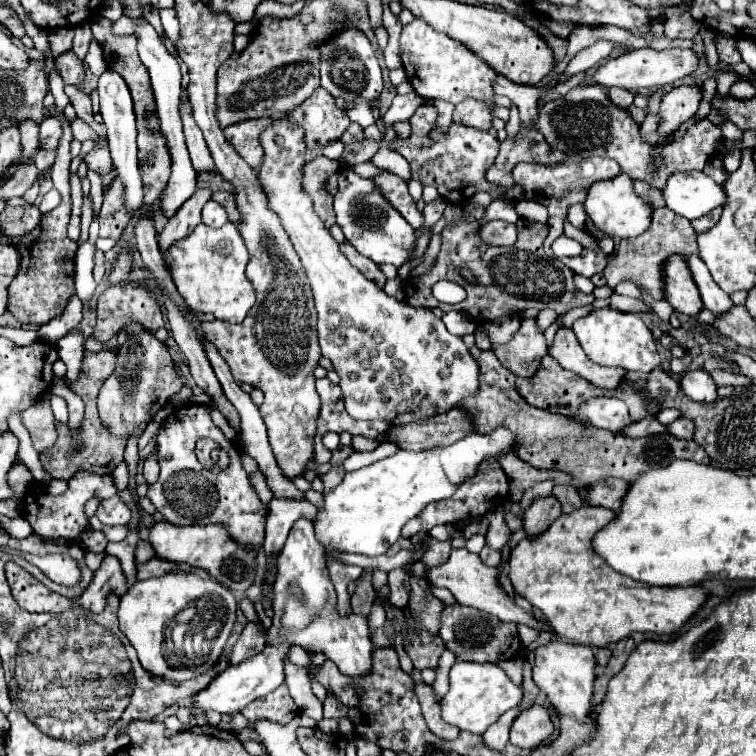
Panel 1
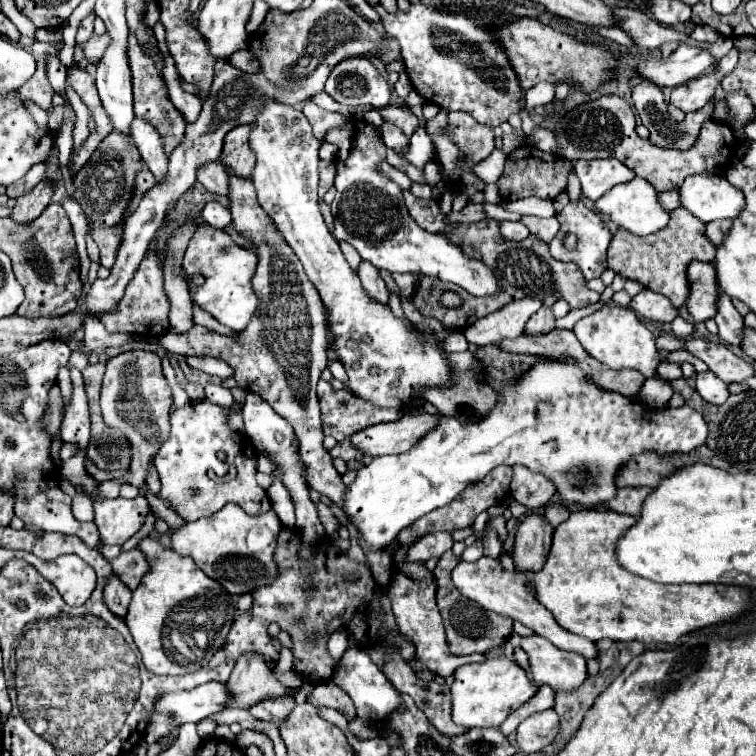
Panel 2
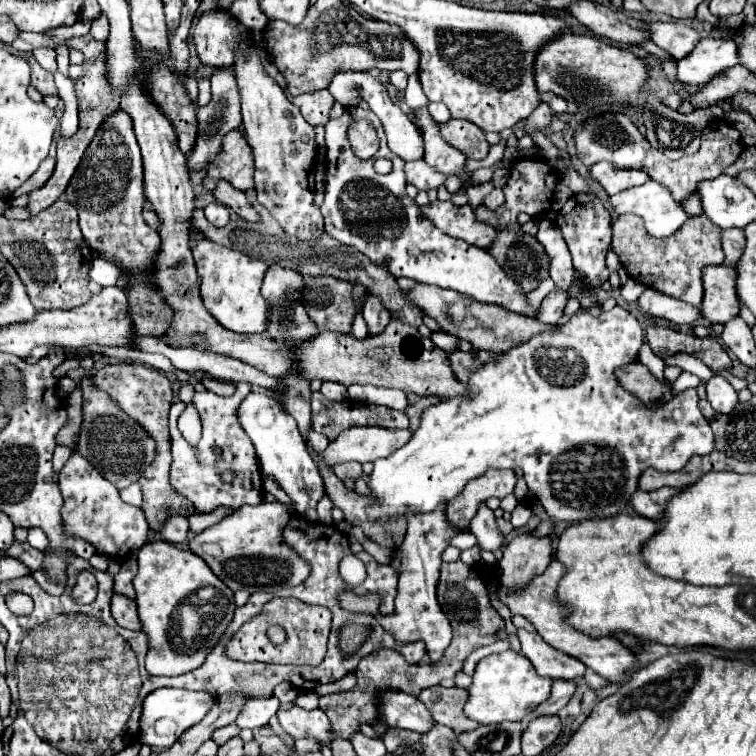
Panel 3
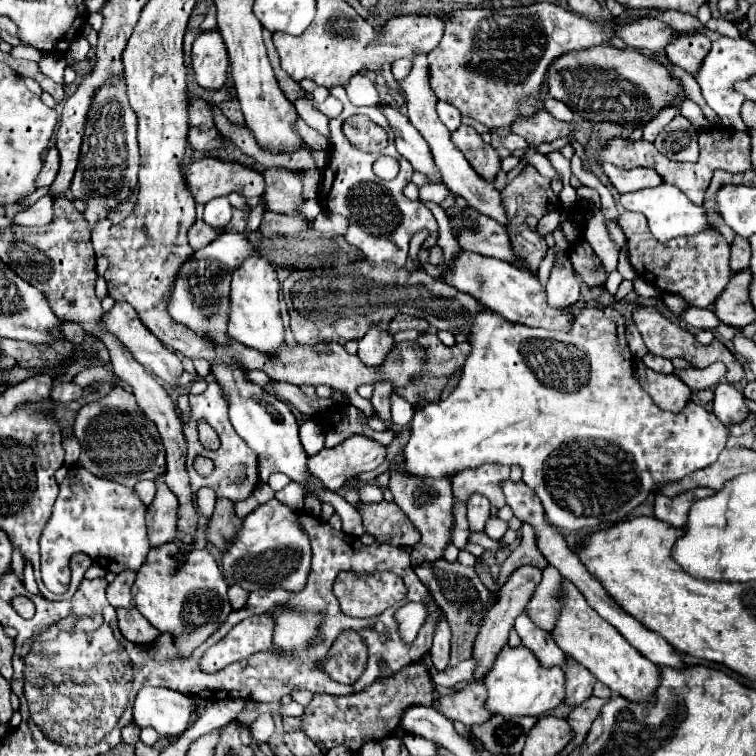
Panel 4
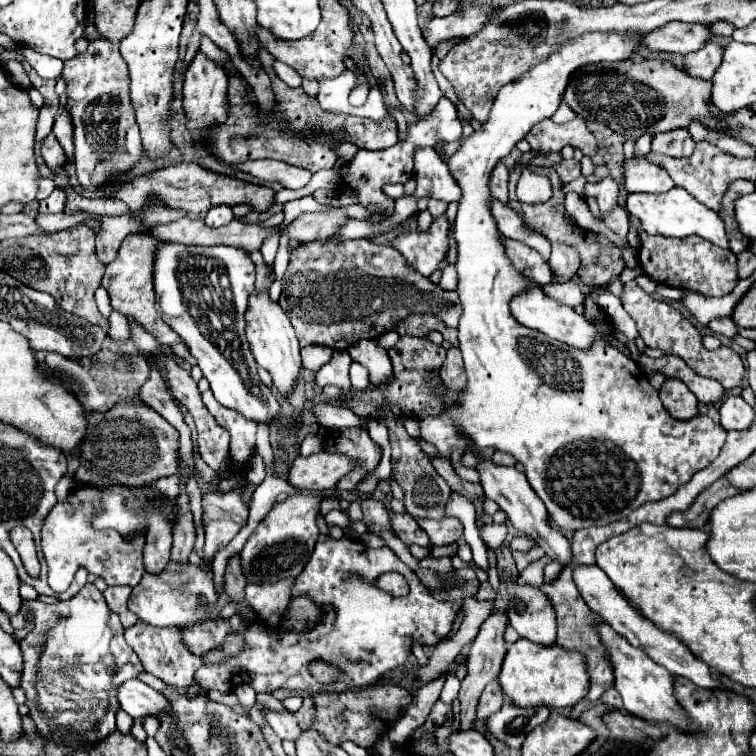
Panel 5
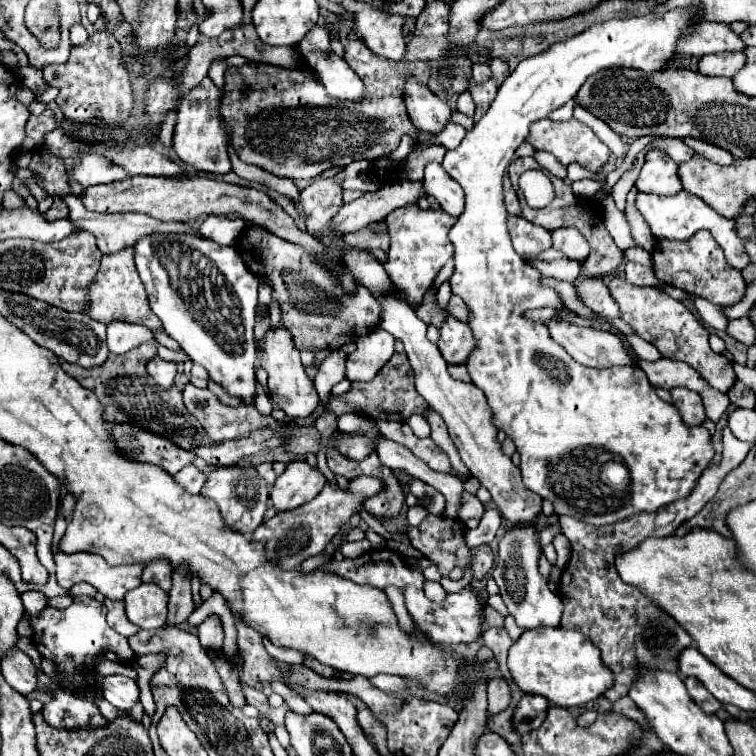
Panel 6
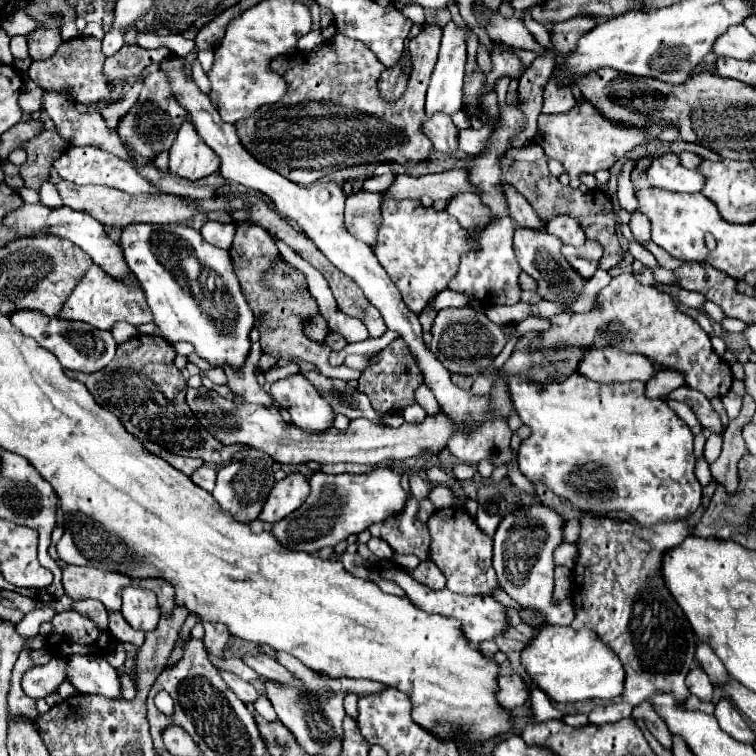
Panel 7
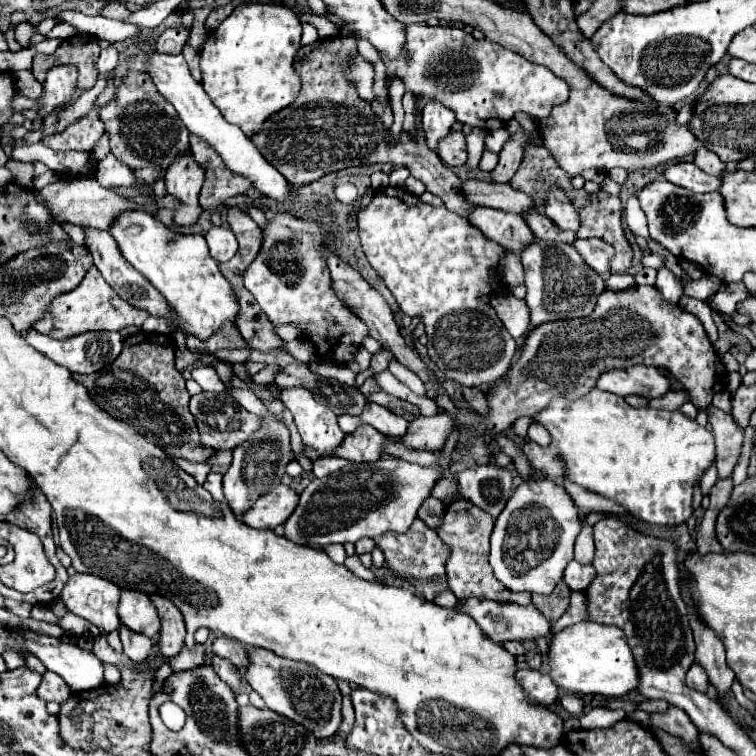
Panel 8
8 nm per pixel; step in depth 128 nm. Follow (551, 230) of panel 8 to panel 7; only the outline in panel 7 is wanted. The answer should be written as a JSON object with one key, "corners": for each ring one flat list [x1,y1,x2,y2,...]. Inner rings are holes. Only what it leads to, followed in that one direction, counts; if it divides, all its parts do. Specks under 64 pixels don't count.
{"corners":[[504,184,506,190,506,200,508,200,508,210,512,220,520,226,520,228,532,228,532,230,546,230,544,224,540,224,540,218,536,216,534,208,528,204,528,200,524,196,518,196,518,192,510,186]]}

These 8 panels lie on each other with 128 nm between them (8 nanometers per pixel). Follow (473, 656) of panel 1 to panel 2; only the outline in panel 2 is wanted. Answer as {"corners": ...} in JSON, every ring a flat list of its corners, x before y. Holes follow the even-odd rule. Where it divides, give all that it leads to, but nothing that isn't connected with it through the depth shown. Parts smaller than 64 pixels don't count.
{"corners":[[452,550,444,552,440,562,434,568,434,576,438,580,438,594,436,594,436,602,440,608,440,614,444,618,446,624,446,636,448,636,448,646,452,656,468,656,474,652,484,652,488,648,492,648,492,614,484,612,484,608,480,608,478,604,472,604,472,600,460,596,460,592,456,592,456,586,452,584,452,568,456,568,456,564,460,562,458,556,452,554]]}

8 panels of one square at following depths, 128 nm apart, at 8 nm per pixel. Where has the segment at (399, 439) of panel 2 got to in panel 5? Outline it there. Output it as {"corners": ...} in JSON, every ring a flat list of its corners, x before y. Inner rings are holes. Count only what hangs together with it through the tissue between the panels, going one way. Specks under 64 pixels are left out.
{"corners":[[326,450,308,458,298,456,288,472,288,484,296,490,326,490,336,488,336,482,356,464,348,456,328,454]]}

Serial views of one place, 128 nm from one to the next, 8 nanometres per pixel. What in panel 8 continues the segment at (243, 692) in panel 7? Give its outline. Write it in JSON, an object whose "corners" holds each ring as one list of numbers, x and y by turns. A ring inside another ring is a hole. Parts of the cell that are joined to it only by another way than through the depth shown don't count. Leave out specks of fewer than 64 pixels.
{"corners":[[212,656,210,666,216,670,216,674,230,686,230,688,240,688,240,674,236,670,234,664,228,664,228,660,220,658,220,656]]}

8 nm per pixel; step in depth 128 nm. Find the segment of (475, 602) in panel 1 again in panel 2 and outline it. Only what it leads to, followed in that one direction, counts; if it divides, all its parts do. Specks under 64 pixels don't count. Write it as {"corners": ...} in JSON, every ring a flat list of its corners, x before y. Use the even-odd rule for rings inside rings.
{"corners":[[482,556,480,560,476,562,460,562,454,572,452,572,452,582,454,586,470,600,478,602,482,608,490,610,490,612,496,612,500,616,508,616,512,620,518,620,522,622,524,626,532,628,538,636,550,640,556,648,560,650,568,650,568,652,576,652,580,656,584,656,586,660,588,658,596,658,598,656,598,648,596,648,596,642,584,638,584,636,576,636,568,630,564,630,556,620,554,616,538,602,532,586,530,586,530,578,524,574,524,572,506,572,498,560,494,558,488,558,488,556]]}

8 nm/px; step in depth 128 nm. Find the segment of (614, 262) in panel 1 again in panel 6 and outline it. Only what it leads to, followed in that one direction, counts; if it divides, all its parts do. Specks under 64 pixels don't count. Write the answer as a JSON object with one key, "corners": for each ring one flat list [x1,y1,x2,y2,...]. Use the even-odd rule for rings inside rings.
{"corners":[[708,230,696,232,688,242,660,240,652,258,654,258,654,272,664,284,682,288,688,294,706,298,708,302,718,304,722,308,738,304,746,294,746,282,742,274,726,264,722,248,716,244,716,240]]}

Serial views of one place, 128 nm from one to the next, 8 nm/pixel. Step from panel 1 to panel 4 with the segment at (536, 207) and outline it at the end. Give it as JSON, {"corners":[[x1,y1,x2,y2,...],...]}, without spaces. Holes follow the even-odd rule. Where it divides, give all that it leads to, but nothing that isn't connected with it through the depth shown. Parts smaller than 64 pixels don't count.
{"corners":[[416,52,416,56,412,58,410,74,404,80,400,80,400,88,404,92,406,106,408,106,408,120,414,124,414,128,428,142,428,146,432,150,432,156,434,156,434,162,440,168,444,184,450,188,450,192,454,196,462,196,466,200,466,204,470,208,474,208,476,212,480,212,484,216,490,216,490,218,505,226,508,219,502,204,500,191,496,190,490,182,482,180,482,176,478,176,474,172,474,168,468,164,464,154,452,144,448,128,440,122,440,118,436,114,436,102,438,100,436,100,436,96,432,96,432,90,430,90,430,84,428,84,428,58,426,56,428,56,426,52]]}

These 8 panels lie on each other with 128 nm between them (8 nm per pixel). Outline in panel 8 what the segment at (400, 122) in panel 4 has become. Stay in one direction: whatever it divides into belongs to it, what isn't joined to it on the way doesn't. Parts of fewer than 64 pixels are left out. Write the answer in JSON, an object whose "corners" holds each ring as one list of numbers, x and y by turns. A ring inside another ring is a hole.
{"corners":[[476,206,470,212,470,224,482,230,482,234,504,248,520,254,532,242,532,230,520,214,508,214,486,206]]}

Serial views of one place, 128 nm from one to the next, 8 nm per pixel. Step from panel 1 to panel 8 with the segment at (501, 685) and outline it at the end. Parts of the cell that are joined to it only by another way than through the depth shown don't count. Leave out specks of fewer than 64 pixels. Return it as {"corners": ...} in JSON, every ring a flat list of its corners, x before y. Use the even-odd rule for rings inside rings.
{"corners":[[578,622,562,632,554,634,550,652,544,658,544,670,552,676,560,690,578,694,602,694,606,698,622,698,636,690,640,684,640,672,636,672,636,660,628,648,624,632,616,626,598,622]]}

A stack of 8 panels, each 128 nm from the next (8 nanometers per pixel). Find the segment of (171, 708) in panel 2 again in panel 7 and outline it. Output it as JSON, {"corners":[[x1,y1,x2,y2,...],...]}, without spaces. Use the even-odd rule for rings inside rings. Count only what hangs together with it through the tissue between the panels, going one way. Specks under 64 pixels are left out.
{"corners":[[72,654,66,656,64,662,66,662,66,680,80,694,102,694,110,698,120,696,118,674,104,656]]}

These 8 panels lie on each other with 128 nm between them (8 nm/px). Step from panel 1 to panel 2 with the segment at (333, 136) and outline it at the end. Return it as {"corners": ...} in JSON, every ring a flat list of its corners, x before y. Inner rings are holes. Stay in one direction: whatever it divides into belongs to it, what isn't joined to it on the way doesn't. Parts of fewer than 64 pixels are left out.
{"corners":[[306,100,306,102,304,102,302,112,304,112,304,116,308,118,308,122,312,124,312,128,314,128,314,136,316,136,318,140,322,140,322,138,324,138,326,130,330,130,330,128,340,126,340,124,344,124,344,122,346,122,346,118,344,118,342,114,322,110,322,108,318,108,314,102,310,102,310,100]]}

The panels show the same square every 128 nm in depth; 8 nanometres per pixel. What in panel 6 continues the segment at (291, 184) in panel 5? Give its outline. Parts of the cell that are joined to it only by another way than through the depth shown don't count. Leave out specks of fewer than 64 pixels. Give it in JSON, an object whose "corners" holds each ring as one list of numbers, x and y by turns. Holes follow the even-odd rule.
{"corners":[[206,76,188,96,184,96,180,108,178,108,178,124,172,138,172,148,176,156,190,164,196,172,210,172,210,174,224,174,230,172,230,158,226,152,226,132,218,120,218,88,216,84]]}

